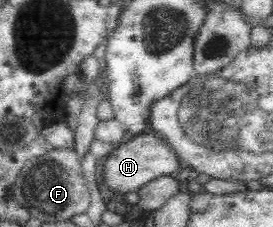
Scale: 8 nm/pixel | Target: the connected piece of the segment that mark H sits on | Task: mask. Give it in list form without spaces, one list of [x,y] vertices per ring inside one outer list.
[[[147,130],[139,135],[126,138],[116,148],[105,157],[102,163],[101,179],[103,186],[113,192],[116,196],[125,197],[129,193],[138,190],[153,181],[160,175],[175,175],[178,171],[178,157],[171,149],[166,139],[160,135]]]

